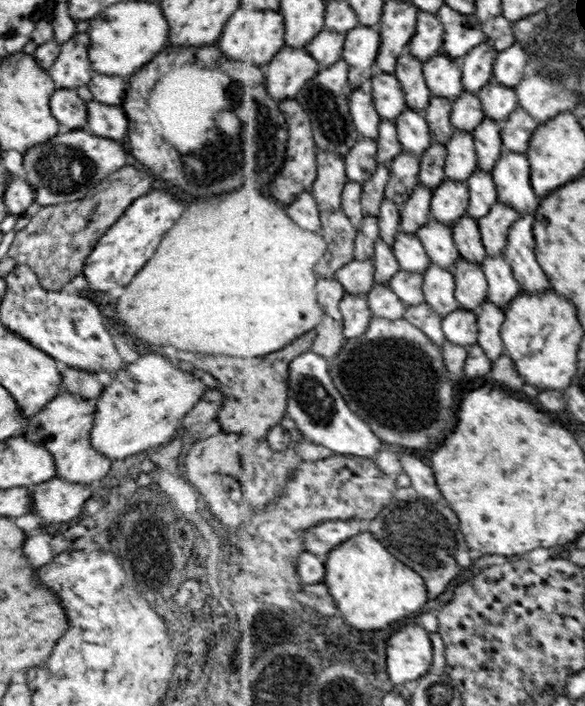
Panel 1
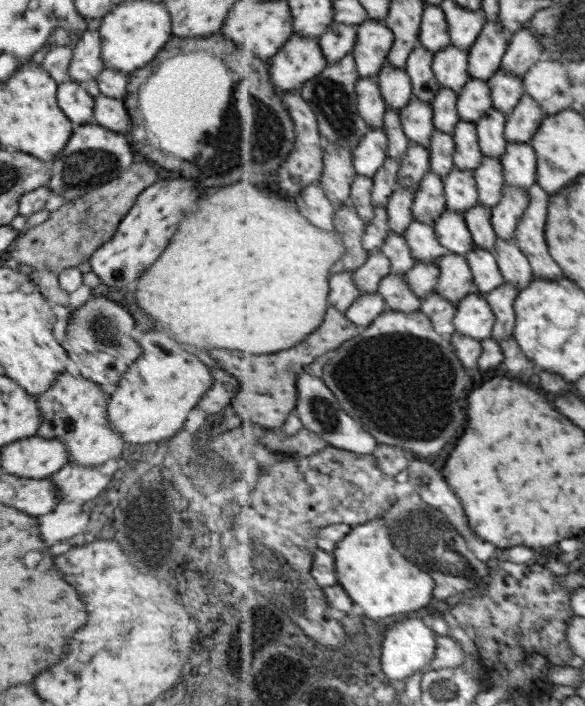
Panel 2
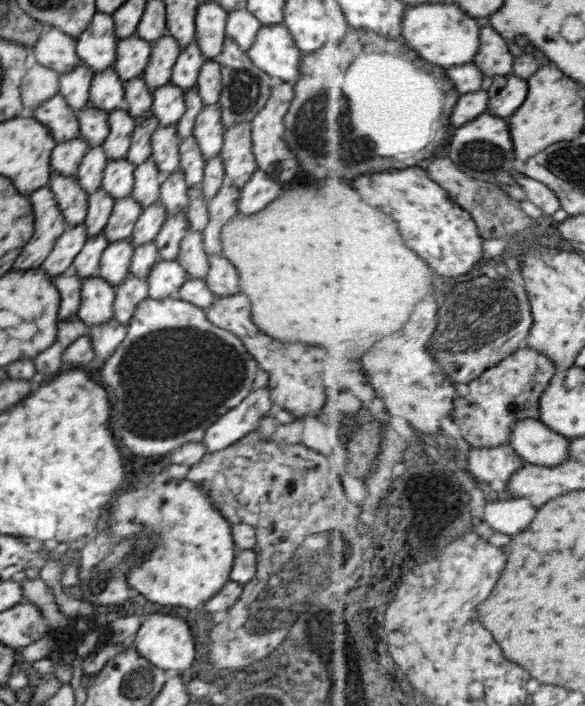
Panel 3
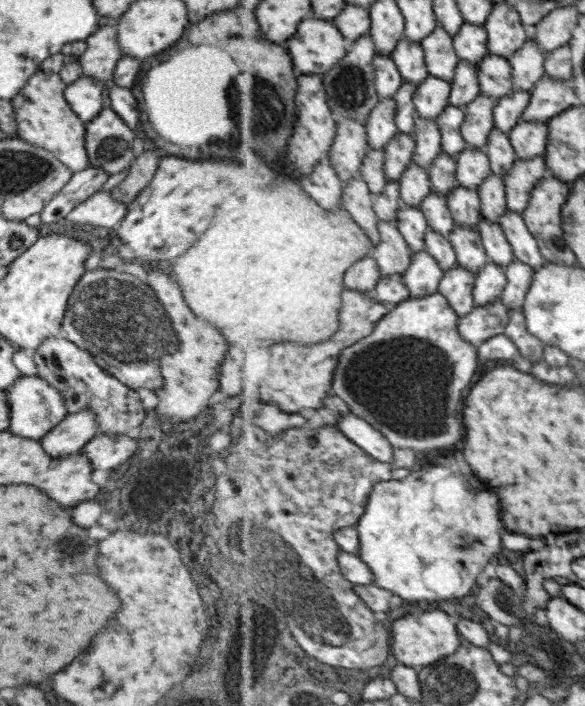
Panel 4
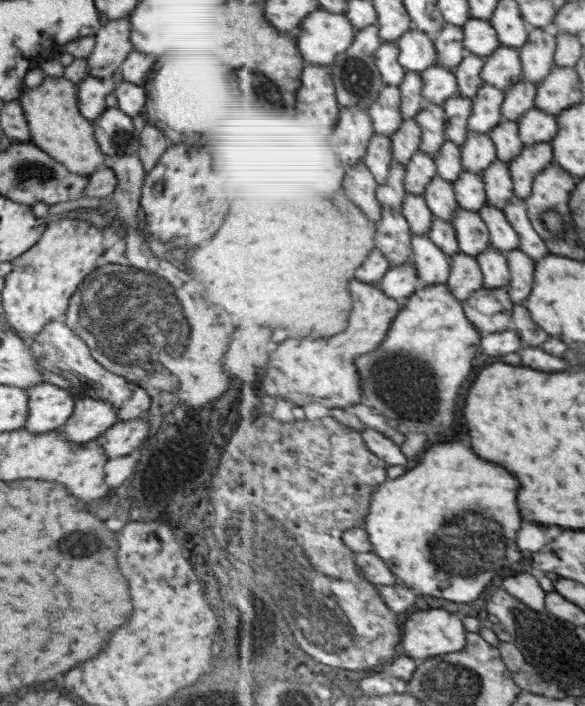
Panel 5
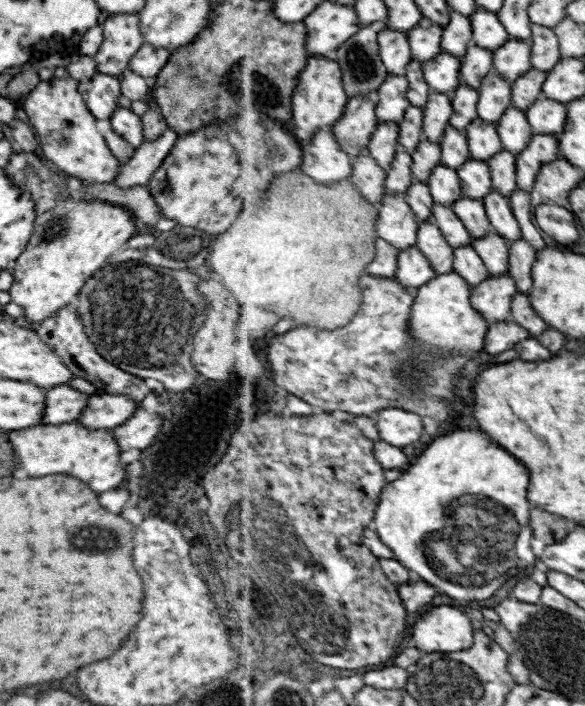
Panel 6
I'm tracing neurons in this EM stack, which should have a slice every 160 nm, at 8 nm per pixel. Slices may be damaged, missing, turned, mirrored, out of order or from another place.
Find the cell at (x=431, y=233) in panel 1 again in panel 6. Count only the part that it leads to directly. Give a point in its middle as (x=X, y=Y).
(x=477, y=179)

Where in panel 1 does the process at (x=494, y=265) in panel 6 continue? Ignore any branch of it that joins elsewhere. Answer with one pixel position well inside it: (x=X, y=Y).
(x=463, y=327)

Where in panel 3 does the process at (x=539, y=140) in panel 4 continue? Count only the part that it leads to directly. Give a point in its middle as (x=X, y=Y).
(x=65, y=155)

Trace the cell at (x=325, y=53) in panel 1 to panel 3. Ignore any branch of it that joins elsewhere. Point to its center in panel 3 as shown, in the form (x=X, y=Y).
(x=240, y=26)

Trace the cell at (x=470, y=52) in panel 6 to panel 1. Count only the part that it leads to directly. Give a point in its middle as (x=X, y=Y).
(x=438, y=115)

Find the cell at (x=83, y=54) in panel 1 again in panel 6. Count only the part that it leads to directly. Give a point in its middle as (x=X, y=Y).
(x=122, y=36)

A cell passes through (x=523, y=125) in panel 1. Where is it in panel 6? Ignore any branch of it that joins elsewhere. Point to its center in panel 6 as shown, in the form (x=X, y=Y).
(x=570, y=81)

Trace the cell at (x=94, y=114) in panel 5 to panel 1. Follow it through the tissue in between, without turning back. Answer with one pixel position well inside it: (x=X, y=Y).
(x=67, y=106)

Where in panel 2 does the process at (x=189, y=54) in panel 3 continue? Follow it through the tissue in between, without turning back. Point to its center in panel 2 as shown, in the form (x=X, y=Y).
(x=397, y=84)

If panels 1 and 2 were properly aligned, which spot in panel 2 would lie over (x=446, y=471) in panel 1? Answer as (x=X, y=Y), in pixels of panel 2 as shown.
(x=445, y=468)

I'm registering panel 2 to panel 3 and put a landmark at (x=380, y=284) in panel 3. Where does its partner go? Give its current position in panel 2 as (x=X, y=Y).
(x=205, y=285)

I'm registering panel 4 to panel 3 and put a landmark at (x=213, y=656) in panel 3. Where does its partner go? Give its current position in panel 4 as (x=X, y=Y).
(x=367, y=656)

